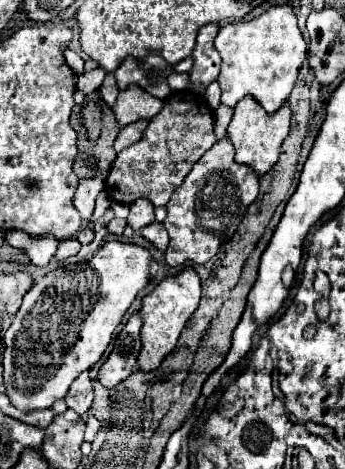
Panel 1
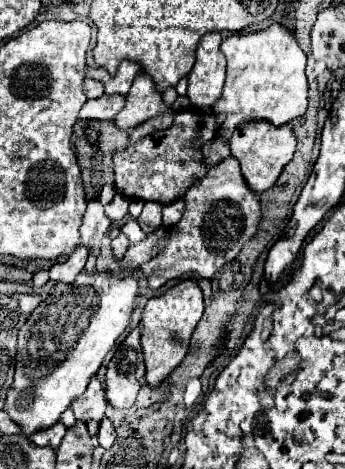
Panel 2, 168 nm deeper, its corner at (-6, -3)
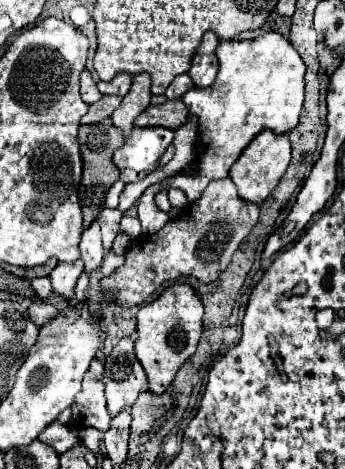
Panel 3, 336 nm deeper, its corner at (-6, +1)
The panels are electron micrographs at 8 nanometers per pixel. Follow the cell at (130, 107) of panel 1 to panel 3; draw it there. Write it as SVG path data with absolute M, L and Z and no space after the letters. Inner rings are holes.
M136 74L134 80L132 80L130 92L124 96L122 104L114 110L112 122L124 132L132 130L132 120L140 112L144 112L144 108L150 106L150 98L152 98L152 94L150 94L150 76L148 74Z

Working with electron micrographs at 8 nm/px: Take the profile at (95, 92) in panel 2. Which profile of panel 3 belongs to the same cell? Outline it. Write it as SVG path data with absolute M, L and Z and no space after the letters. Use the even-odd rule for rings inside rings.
M84 70L82 76L80 76L80 96L82 96L82 100L86 104L94 104L96 100L102 98L102 94L96 88L96 82L94 82L90 70Z

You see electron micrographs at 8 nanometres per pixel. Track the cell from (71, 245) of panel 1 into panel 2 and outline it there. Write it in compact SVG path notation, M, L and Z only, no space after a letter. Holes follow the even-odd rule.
M80 246L68 260L56 262L56 264L50 268L50 280L52 280L52 282L72 284L72 282L76 280L76 276L84 270L86 258L88 258L88 250L86 250L84 246Z

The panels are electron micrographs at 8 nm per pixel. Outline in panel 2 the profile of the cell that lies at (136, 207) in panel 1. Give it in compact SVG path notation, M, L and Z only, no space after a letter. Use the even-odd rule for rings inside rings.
M146 202L142 214L140 214L136 220L138 220L140 228L142 228L146 234L154 232L156 228L162 226L162 204L158 204L158 202Z

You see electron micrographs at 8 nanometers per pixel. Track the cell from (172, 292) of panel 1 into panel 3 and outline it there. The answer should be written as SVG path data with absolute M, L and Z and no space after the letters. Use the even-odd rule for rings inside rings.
M174 284L156 300L144 304L136 320L136 358L144 366L150 390L154 394L162 394L180 366L196 352L198 340L202 336L202 302L190 284Z

